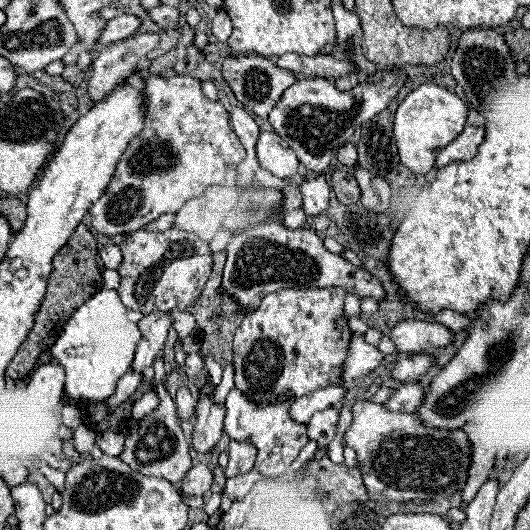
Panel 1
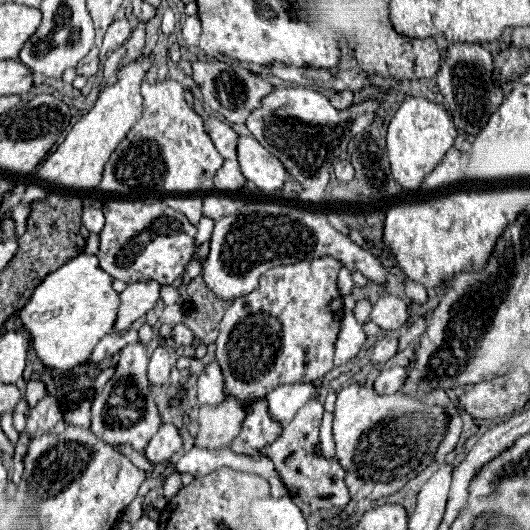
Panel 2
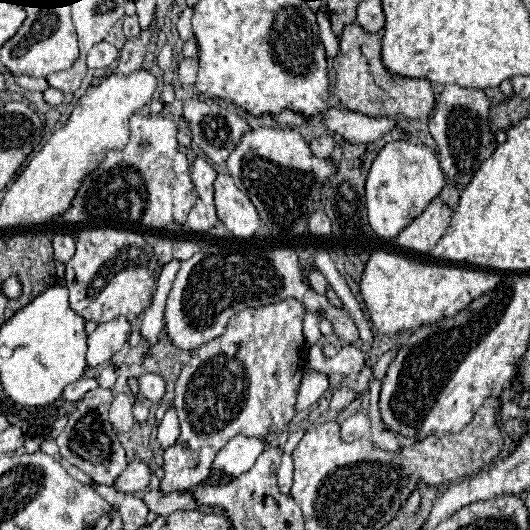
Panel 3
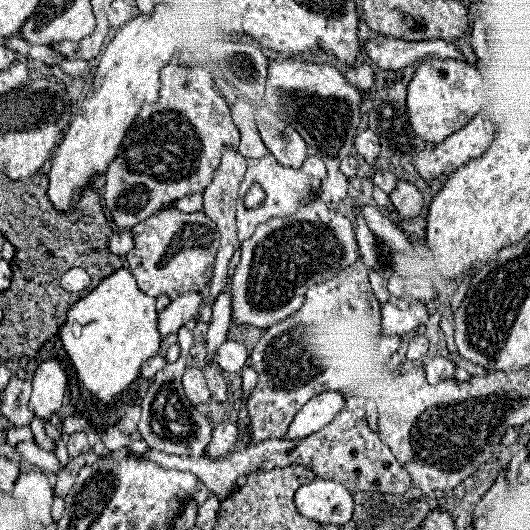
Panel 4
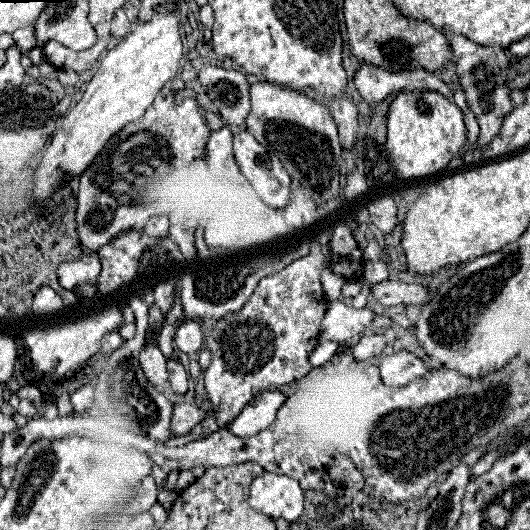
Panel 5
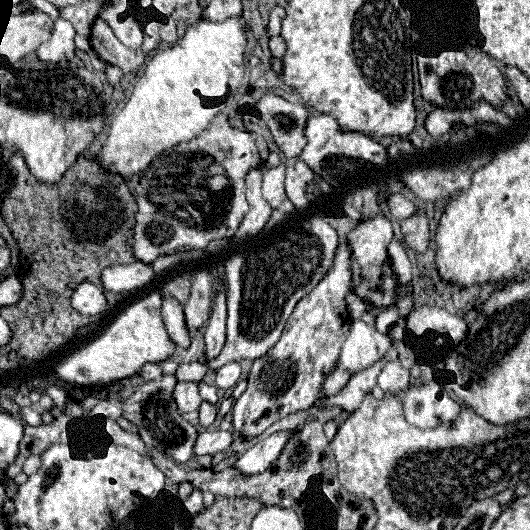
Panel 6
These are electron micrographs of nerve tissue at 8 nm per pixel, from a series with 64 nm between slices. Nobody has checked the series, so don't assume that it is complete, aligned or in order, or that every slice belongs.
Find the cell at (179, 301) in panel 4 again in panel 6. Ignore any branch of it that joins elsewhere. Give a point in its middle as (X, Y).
(198, 313)

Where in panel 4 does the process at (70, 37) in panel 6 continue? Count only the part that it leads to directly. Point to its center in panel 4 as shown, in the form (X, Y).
(15, 76)

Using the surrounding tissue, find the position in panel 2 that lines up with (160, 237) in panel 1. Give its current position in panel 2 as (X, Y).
(145, 209)

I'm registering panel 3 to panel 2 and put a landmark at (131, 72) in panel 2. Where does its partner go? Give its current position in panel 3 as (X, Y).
(117, 98)

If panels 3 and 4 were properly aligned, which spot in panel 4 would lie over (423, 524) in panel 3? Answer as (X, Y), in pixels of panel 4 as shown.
(517, 456)

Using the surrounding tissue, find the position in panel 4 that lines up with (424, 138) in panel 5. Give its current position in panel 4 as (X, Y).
(443, 99)

